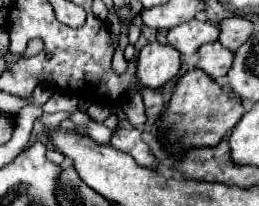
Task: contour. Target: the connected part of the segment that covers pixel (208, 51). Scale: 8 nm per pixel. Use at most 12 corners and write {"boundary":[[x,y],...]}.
{"boundary":[[203,44],[195,68],[211,78],[231,68],[231,50]]}

